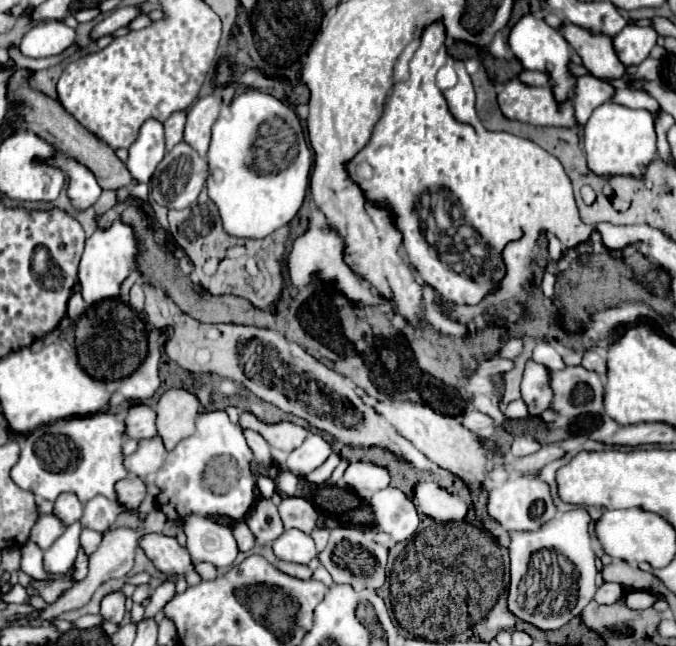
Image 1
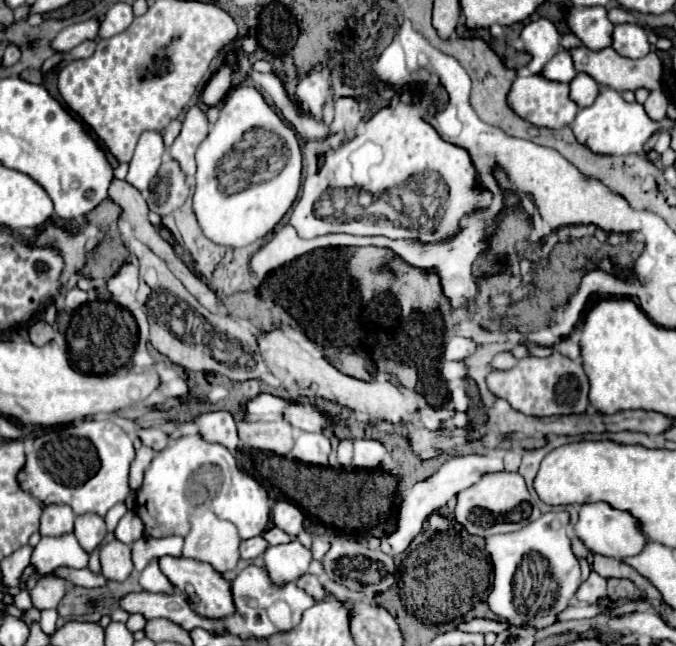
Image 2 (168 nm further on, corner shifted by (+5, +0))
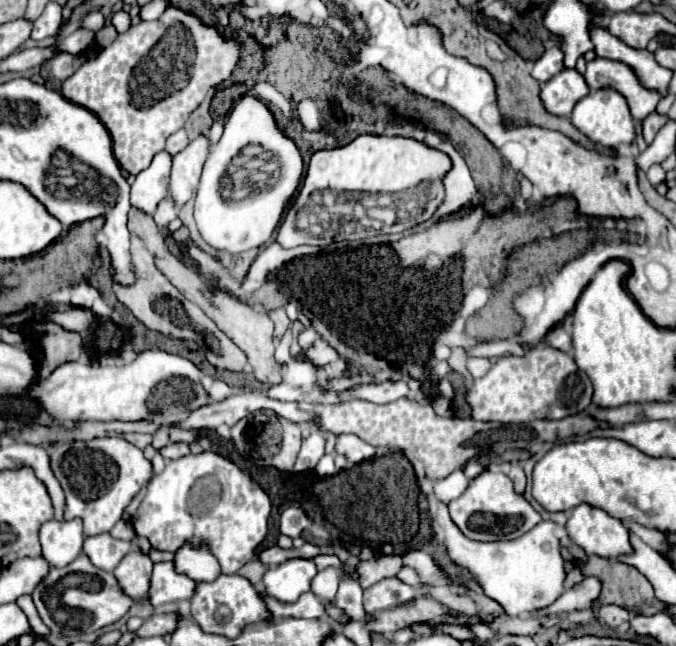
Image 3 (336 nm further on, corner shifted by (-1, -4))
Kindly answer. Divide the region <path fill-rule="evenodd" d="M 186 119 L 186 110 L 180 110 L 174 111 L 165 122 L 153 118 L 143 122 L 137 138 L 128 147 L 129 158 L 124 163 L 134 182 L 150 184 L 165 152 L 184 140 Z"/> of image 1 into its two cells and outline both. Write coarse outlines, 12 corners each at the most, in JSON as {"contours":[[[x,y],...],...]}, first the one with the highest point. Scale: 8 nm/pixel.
{"contours":[[[186,110],[162,122],[166,152],[184,140]],[[144,121],[124,164],[150,184],[166,152],[162,121]]]}

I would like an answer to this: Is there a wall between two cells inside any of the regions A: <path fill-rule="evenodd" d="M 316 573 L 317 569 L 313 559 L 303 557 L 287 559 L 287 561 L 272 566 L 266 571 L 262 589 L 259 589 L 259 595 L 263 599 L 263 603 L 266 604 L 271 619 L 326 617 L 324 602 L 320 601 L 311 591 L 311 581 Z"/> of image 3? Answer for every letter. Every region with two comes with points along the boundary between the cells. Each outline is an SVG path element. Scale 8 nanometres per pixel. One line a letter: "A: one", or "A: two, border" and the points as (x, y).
A: two, border (262, 589), (284, 602), (293, 602), (303, 592), (310, 590)

